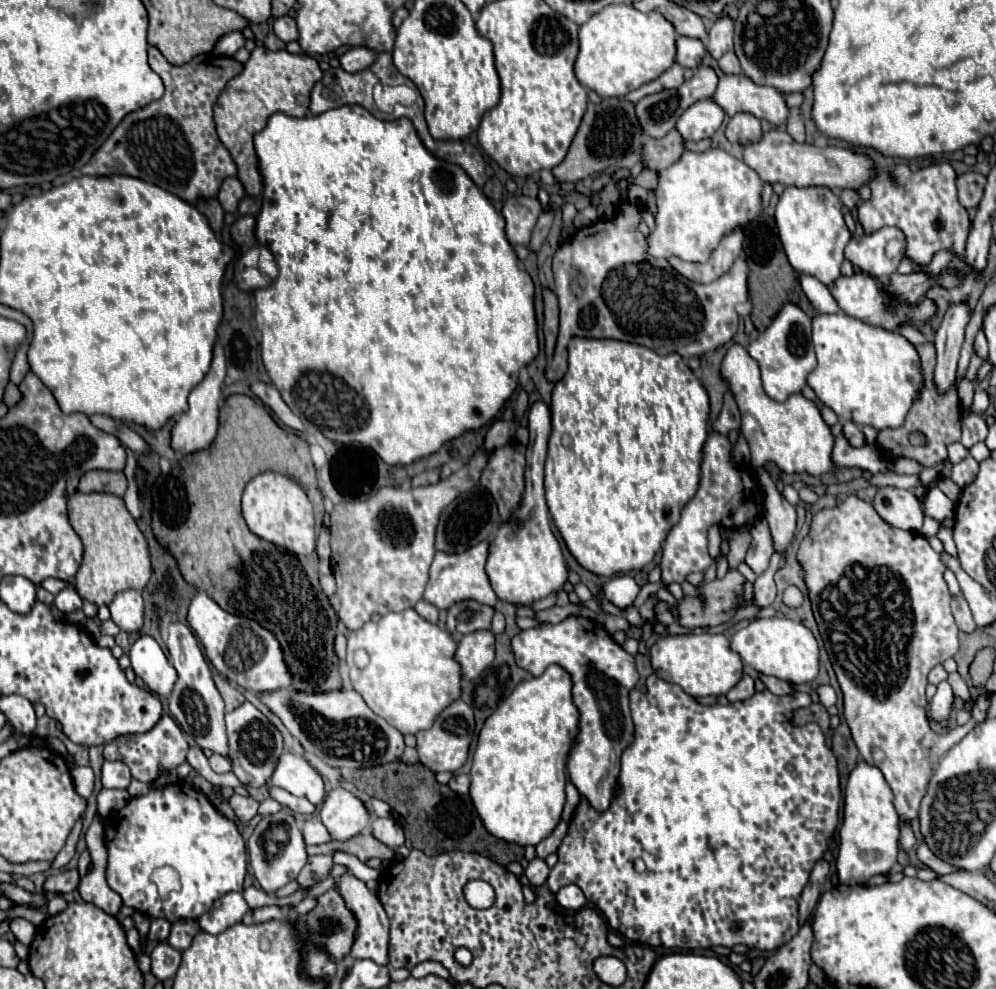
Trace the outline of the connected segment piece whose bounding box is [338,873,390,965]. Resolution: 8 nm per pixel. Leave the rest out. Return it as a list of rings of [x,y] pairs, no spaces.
[[[346,873],[340,877],[340,887],[338,887],[344,903],[348,903],[348,909],[352,915],[356,915],[356,943],[352,945],[350,957],[352,959],[372,959],[378,965],[388,965],[388,915],[380,903],[380,899],[368,891],[366,883],[354,877],[352,873]]]

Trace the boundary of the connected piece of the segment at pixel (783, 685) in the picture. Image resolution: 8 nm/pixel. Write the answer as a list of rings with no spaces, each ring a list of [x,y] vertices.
[[[760,675],[760,679],[762,679],[762,683],[766,685],[766,689],[772,691],[774,695],[776,695],[776,693],[778,693],[778,695],[788,695],[788,693],[792,693],[792,685],[786,683],[786,681],[780,681],[780,679],[768,677],[768,675]]]

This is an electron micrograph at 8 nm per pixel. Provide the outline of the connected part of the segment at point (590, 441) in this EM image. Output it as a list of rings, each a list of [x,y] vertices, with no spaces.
[[[574,337],[568,345],[568,371],[554,385],[550,415],[552,415],[552,433],[548,439],[548,459],[546,459],[546,503],[552,515],[554,525],[558,527],[568,551],[574,559],[588,571],[604,577],[612,577],[616,573],[638,571],[648,565],[654,555],[660,551],[668,531],[676,525],[682,507],[694,497],[700,481],[700,461],[702,461],[702,445],[708,437],[708,395],[702,383],[688,369],[684,359],[676,353],[658,355],[648,347],[640,347],[636,343],[624,343],[614,339],[584,339]]]

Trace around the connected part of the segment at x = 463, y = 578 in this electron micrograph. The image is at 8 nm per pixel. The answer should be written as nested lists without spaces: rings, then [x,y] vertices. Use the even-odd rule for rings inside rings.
[[[482,541],[482,543],[470,547],[464,553],[446,555],[444,551],[438,551],[434,561],[432,561],[430,579],[428,579],[428,585],[426,585],[426,591],[424,591],[422,599],[426,603],[432,603],[434,607],[438,607],[440,611],[448,609],[452,603],[466,601],[466,599],[474,599],[474,601],[484,603],[484,605],[494,605],[498,601],[498,597],[492,591],[490,581],[488,581],[486,571],[484,571],[486,557],[488,557],[488,541]]]

